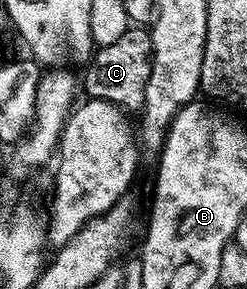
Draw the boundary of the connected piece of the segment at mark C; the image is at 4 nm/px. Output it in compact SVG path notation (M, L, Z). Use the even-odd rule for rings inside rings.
M129 28L125 36L120 36L114 44L100 46L86 63L87 70L81 74L81 86L87 89L87 98L100 98L114 106L123 107L124 111L138 111L143 105L145 84L149 84L151 71L151 35L143 28Z

